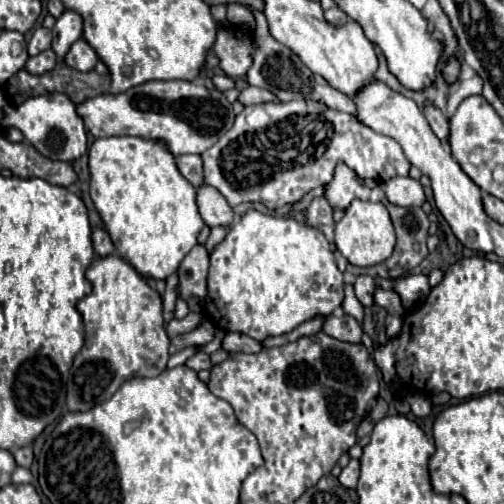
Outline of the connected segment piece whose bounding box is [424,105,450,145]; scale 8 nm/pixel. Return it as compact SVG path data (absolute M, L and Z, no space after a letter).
M428 105L428 107L424 109L424 115L426 115L426 119L428 119L428 123L430 123L432 131L434 131L434 135L436 135L444 145L448 145L450 127L448 127L448 121L446 121L446 117L442 115L442 111L436 109L434 105Z

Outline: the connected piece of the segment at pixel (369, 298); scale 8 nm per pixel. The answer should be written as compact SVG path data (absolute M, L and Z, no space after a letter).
M360 275L360 277L356 277L354 291L356 291L358 301L360 301L364 307L372 307L372 305L374 305L374 289L376 289L376 281L374 281L370 275Z

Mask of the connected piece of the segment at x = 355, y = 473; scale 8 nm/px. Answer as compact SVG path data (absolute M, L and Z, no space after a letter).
M350 459L350 463L342 469L338 481L346 489L354 489L358 485L358 479L360 479L360 463L358 463L358 459Z

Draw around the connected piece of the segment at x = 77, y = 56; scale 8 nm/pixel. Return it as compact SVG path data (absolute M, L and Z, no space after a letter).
M78 39L72 49L68 51L66 59L64 59L70 67L78 69L78 71L92 71L96 61L98 61L98 55L96 51L86 43L86 39Z

